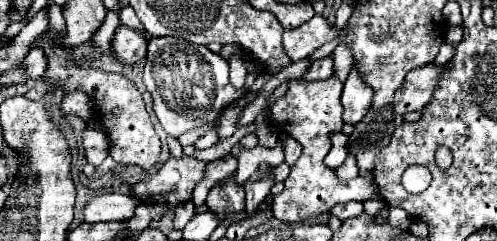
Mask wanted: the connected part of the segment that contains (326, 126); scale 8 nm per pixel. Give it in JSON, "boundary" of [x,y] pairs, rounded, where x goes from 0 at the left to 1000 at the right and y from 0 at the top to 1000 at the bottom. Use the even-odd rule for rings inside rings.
{"boundary":[[[678,311],[654,336],[590,328],[581,344],[581,378],[573,386],[573,402],[545,427],[545,452],[541,452],[545,502],[565,510],[569,544],[581,552],[610,610],[606,651],[594,668],[581,734],[573,743],[573,784],[549,826],[549,892],[569,917],[581,917],[581,925],[610,917],[610,909],[662,876],[678,842],[742,826],[738,743],[718,734],[706,759],[686,759],[678,751],[674,718],[650,685],[650,651],[666,618],[662,560],[670,544],[686,544],[686,519],[690,519],[690,494],[686,494],[690,444],[682,419],[686,369],[690,369],[690,344],[678,328]]]}

